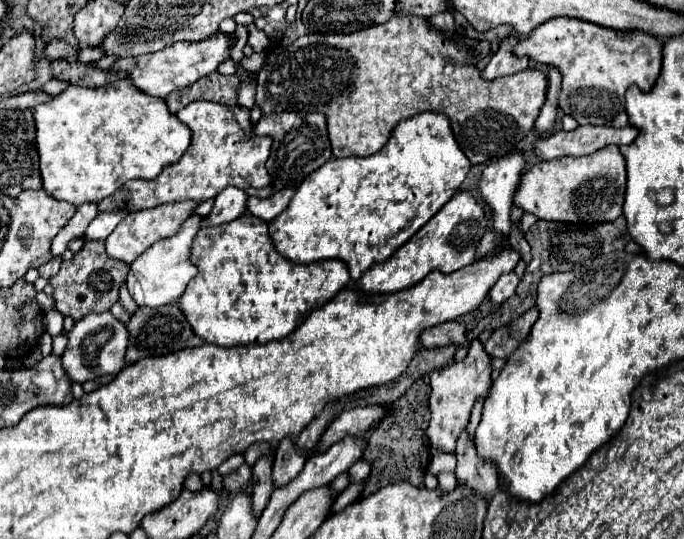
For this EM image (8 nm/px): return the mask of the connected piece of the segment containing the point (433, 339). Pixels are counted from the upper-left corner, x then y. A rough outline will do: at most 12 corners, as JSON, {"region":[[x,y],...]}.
{"region":[[446,321],[426,329],[420,345],[426,349],[450,343],[468,345],[464,323]]}

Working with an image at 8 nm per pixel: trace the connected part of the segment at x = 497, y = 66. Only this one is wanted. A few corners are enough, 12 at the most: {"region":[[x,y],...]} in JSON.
{"region":[[516,37],[500,43],[482,69],[482,79],[512,75],[528,67],[528,57],[514,57]]}

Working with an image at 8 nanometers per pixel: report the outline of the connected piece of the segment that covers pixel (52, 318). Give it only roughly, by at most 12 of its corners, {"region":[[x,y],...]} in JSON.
{"region":[[56,309],[44,315],[46,333],[62,333],[62,315]]}

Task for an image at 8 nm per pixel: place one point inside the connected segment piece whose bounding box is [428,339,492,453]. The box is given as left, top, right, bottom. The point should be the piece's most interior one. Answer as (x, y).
(455, 388)

